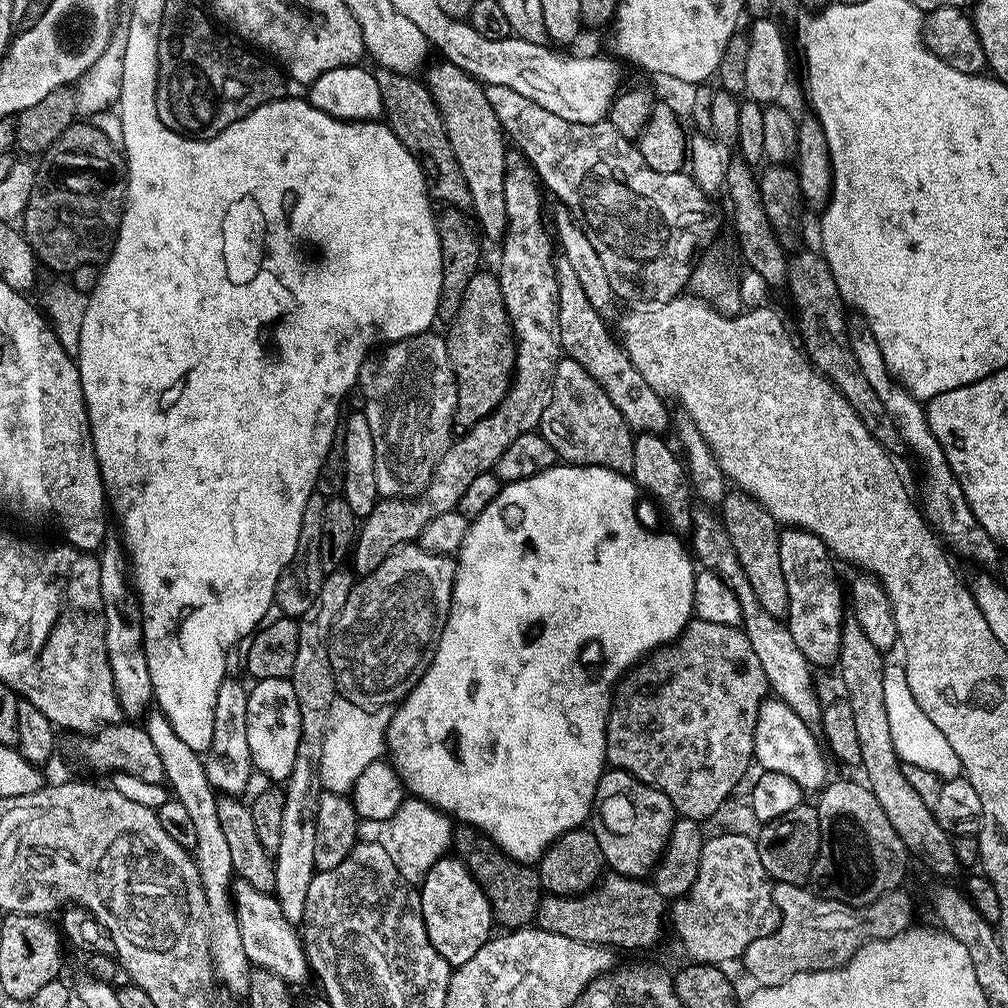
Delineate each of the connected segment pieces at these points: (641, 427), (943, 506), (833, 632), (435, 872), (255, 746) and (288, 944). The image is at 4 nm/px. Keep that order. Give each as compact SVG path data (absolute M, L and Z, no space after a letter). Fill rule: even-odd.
M563 258L557 259L556 278L558 280L558 298L560 299L560 333L562 334L562 346L564 352L571 359L576 360L606 390L610 402L618 406L618 414L626 418L629 428L633 433L655 432L657 434L667 433L668 408L665 398L655 393L646 384L642 374L631 364L630 358L624 352L623 347L618 343L617 337L608 333L604 325L601 309L596 308L586 298L582 286L578 282L578 274L574 266Z
M870 334L863 335L851 337L852 353L866 382L874 386L874 394L878 394L885 414L895 422L901 441L910 451L916 452L917 462L924 464L924 469L920 472L920 496L918 492L918 504L924 513L924 519L939 533L945 545L951 548L952 544L954 551L961 552L972 560L999 561L1001 549L996 541L990 538L990 534L986 534L978 518L974 518L974 510L970 510L970 502L966 502L966 496L962 494L962 488L948 464L948 456L930 430L925 405L893 376L882 358L882 350L878 350L878 342L874 337Z
M788 526L780 534L782 574L788 583L790 602L786 623L798 650L802 650L809 664L837 663L846 619L846 592L836 581L834 557L820 536L799 526Z
M445 859L430 869L422 878L418 891L422 918L434 950L438 950L448 964L459 966L470 962L470 958L482 950L482 946L493 935L494 921L488 896L468 869L467 863L463 859L452 859Z
M271 676L257 680L248 693L246 711L247 741L252 755L252 766L257 773L269 776L272 782L287 782L294 770L294 758L298 755L302 718L298 712L298 698L294 698L291 679Z
M239 883L234 890L234 907L242 930L243 948L249 961L259 969L278 974L289 986L297 986L308 976L310 957L298 931L282 916L282 906L271 892L258 892L248 884ZM276 928L276 933L272 933Z

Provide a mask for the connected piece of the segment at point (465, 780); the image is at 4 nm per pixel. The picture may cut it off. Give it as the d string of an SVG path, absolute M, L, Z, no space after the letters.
M558 462L558 463L557 463L557 464L556 464L556 465L555 465L555 466L553 466L553 468L547 468L547 469L546 469L546 470L542 470L542 471L541 471L541 472L539 472L539 473L538 473L538 474L534 474L534 475L533 475L533 476L531 476L531 477L530 477L530 478L522 478L522 479L521 479L521 480L514 480L514 481L511 481L511 482L508 482L508 483L505 483L505 484L504 484L504 485L503 485L503 487L501 487L501 490L500 490L500 493L498 493L498 495L497 495L497 496L496 496L496 497L495 497L495 498L494 498L494 502L490 502L490 506L486 506L486 510L482 510L482 514L478 514L478 515L477 515L477 516L476 516L476 517L475 517L475 518L474 518L474 519L473 519L473 520L472 520L472 521L471 521L471 523L469 523L469 526L468 526L468 533L467 533L467 534L466 534L466 538L465 538L465 539L464 539L464 541L463 541L463 542L462 542L462 546L461 546L461 547L460 547L460 550L459 550L459 553L458 553L458 555L457 555L457 556L456 556L456 557L455 557L455 562L456 562L456 577L455 577L455 578L454 578L454 590L453 590L453 591L452 591L452 605L451 605L451 606L450 606L450 610L449 610L449 611L448 611L448 617L447 617L447 618L446 618L446 626L445 626L445 627L444 627L444 629L443 629L443 630L442 630L442 638L441 638L441 639L440 639L440 641L439 641L439 642L438 642L438 650L437 650L437 651L436 651L436 653L435 653L435 654L434 654L434 658L433 658L433 659L432 659L432 661L431 661L431 662L430 662L430 666L429 666L429 667L428 667L428 669L426 669L426 670L425 670L425 671L424 671L424 676L423 676L423 677L422 677L422 679L421 679L421 680L420 680L420 681L418 681L418 683L417 683L417 684L416 684L416 685L415 685L415 686L414 686L414 687L412 687L412 691L411 691L411 692L409 692L409 693L408 693L408 695L407 695L407 696L405 696L405 697L404 697L404 699L403 699L403 700L401 700L401 701L400 701L400 703L399 703L399 705L398 705L398 707L397 707L397 708L396 708L396 709L395 709L395 711L393 711L393 712L392 712L392 720L391 720L391 722L390 722L390 723L388 723L388 735L387 735L387 737L386 737L386 752L387 752L387 755L388 755L388 756L389 756L389 757L390 757L390 763L391 763L391 765L392 765L392 767L393 767L393 768L395 768L395 770L396 770L396 773L398 773L398 774L399 774L399 776L400 776L400 780L401 780L401 782L402 782L402 783L403 783L403 784L404 784L404 787L405 787L405 789L407 789L407 791L408 791L408 792L409 792L409 793L411 793L411 795L412 795L412 796L413 796L413 797L415 797L415 799L418 799L418 800L424 800L424 801L425 801L425 803L427 803L427 804L431 804L431 805L432 805L432 807L433 807L433 808L439 808L439 809L440 809L440 811L441 811L441 812L443 812L443 813L445 813L445 814L447 814L447 815L448 815L448 816L449 816L449 817L451 817L451 819L452 819L452 820L453 820L453 821L456 821L456 822L459 822L459 820L461 820L461 822L462 822L462 823L464 823L464 824L469 824L469 826L470 826L470 827L472 827L472 828L477 828L477 830L478 830L478 831L480 831L480 832L477 832L477 833L480 833L480 834L483 834L483 835L484 835L484 836L485 836L485 837L487 837L487 839L489 839L489 840L491 840L491 841L492 841L492 843L493 843L493 844L495 844L495 845L496 845L496 847L498 847L498 848L501 848L501 850L503 850L503 852L504 852L504 853L505 853L505 854L506 854L506 855L507 855L507 856L509 856L509 857L510 857L510 859L511 859L511 860L517 860L517 861L518 861L518 863L519 863L519 864L530 864L530 865L535 865L535 864L536 864L536 863L537 863L537 862L538 862L538 861L540 861L540 860L541 860L541 859L542 859L542 858L543 858L543 857L544 857L544 852L545 852L545 851L547 851L547 849L548 849L548 848L551 848L551 847L552 847L552 845L553 845L553 844L555 844L555 843L556 843L556 841L557 841L557 840L559 840L559 839L560 839L560 837L562 837L562 836L564 836L564 835L566 835L566 833L567 833L567 832L573 832L573 830L575 830L575 829L576 829L576 828L578 828L578 827L581 827L581 825L583 825L583 824L584 824L584 823L585 823L585 821L584 821L584 819L586 819L586 818L587 818L587 816L588 816L588 815L589 815L589 816L590 816L590 817L591 817L591 816L592 816L592 815L593 815L593 812L594 812L594 801L595 801L595 799L596 799L596 794L597 794L597 791L598 791L598 789L599 789L599 786L600 786L600 777L601 777L601 776L603 776L603 775L604 775L604 773L605 773L605 771L606 771L606 734L605 734L605 733L604 733L604 732L605 732L605 730L606 730L606 729L608 729L608 715L609 715L609 714L610 714L610 710L611 710L611 709L612 709L612 693L613 693L613 691L614 691L614 689L615 689L615 687L616 687L616 685L617 685L617 684L619 684L619 683L620 683L620 681L621 681L621 679L622 679L622 677L623 677L623 676L624 676L624 675L625 675L625 673L627 673L627 672L628 672L628 671L629 671L629 670L631 670L631 669L633 669L633 668L635 668L635 667L636 667L636 665L637 665L637 664L639 664L639 663L641 663L641 661L643 661L643 660L644 660L644 659L645 659L645 657L647 657L647 656L648 656L648 655L649 655L649 654L651 654L651 653L653 653L653 652L655 652L655 651L656 651L656 649L657 649L657 648L662 648L662 647L664 647L664 645L665 645L665 644L671 644L671 643L672 643L672 641L673 641L673 640L679 640L679 638L680 638L680 636L681 636L681 635L682 635L682 634L683 634L683 633L684 633L684 629L685 629L685 628L687 628L687 626L688 626L688 622L689 622L689 620L691 620L691 619L693 619L693 616L694 616L694 606L695 606L695 584L696 584L696 575L697 575L697 573L698 573L698 568L697 568L697 565L696 565L696 564L695 564L695 563L694 563L694 556L693 556L693 553L692 553L692 552L691 552L691 551L689 551L689 549L688 549L688 548L687 548L687 547L686 547L686 544L685 544L685 541L684 541L684 544L683 544L683 542L682 542L682 541L680 541L680 540L679 540L679 538L678 538L678 537L676 537L676 536L671 536L671 534L670 534L670 533L668 533L668 532L647 532L647 530L646 530L646 529L644 529L644 528L643 528L643 526L642 526L642 525L640 525L640 516L639 516L639 514L638 514L638 513L636 513L636 492L637 492L637 493L638 493L638 485L637 485L637 483L636 483L636 481L635 481L635 480L633 480L633 479L632 479L632 477L631 477L631 475L628 475L628 474L625 474L625 473L622 473L622 472L615 472L615 471L614 471L614 470L610 470L610 469L609 469L609 468L603 468L603 467L602 467L602 466L590 466L590 465L589 465L589 464L565 464L565 463L563 463L563 462Z

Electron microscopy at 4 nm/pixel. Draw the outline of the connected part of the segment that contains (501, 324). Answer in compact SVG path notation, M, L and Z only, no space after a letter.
M478 270L470 278L469 284L466 285L466 294L462 294L462 302L454 314L452 323L447 325L446 343L450 366L456 375L458 402L456 403L455 427L467 430L473 428L482 418L486 418L504 400L516 367L514 337L508 327L508 315L506 314L506 306L502 302L500 281L493 273L491 276L484 270Z

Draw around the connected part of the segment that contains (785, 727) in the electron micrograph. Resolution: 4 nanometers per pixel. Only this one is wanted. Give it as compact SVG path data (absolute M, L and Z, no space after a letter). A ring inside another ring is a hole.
M778 698L765 699L758 710L754 726L754 750L752 755L757 765L765 772L782 772L794 778L805 793L812 794L823 789L829 779L820 744L813 729L786 702ZM828 776L828 777L827 777ZM816 788L816 789L815 789Z

